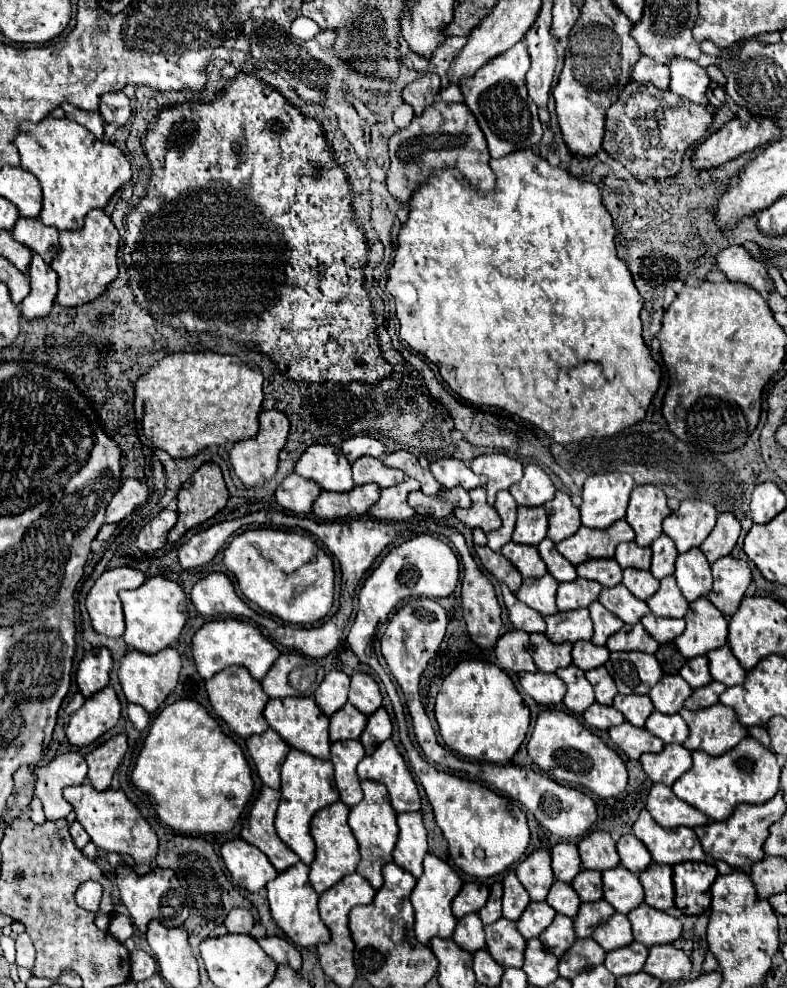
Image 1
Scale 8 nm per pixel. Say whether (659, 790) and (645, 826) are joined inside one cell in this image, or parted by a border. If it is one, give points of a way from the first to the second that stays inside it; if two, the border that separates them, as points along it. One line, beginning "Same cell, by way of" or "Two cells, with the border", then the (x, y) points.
Two cells, with the border (646, 809), (653, 817), (653, 820), (663, 828), (680, 828), (684, 826), (694, 829)

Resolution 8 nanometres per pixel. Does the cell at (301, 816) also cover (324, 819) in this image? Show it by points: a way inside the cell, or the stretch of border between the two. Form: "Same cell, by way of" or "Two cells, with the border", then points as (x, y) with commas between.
Two cells, with the border (310, 865), (315, 859), (316, 850), (315, 841), (310, 833), (311, 818), (319, 810), (325, 808), (325, 806), (330, 806), (340, 801)

